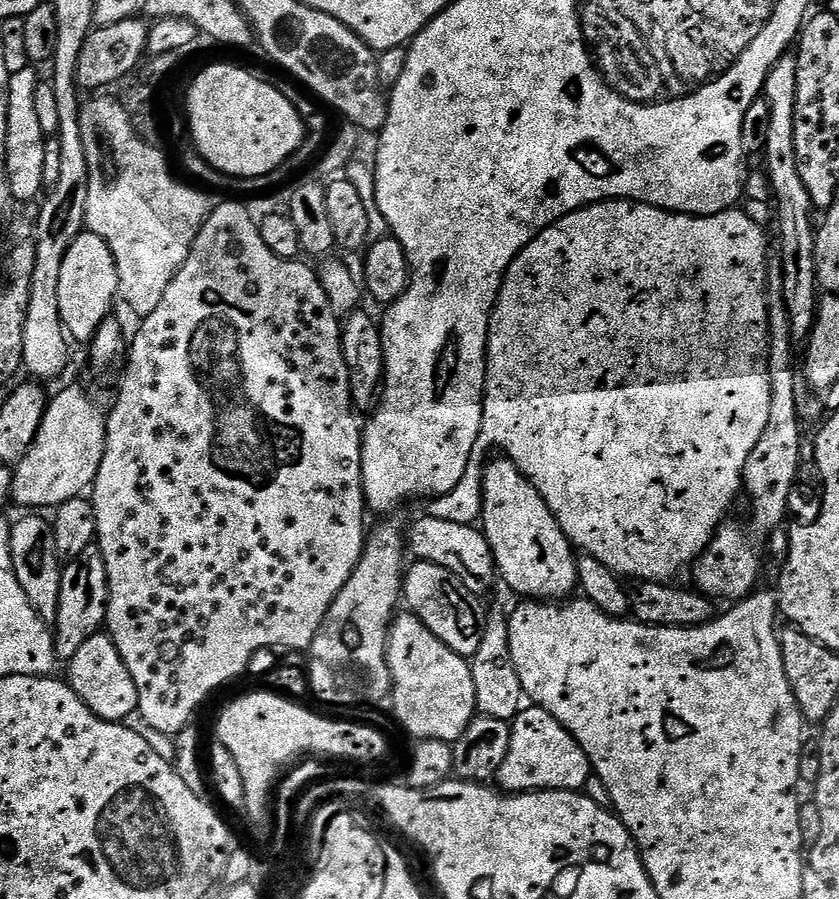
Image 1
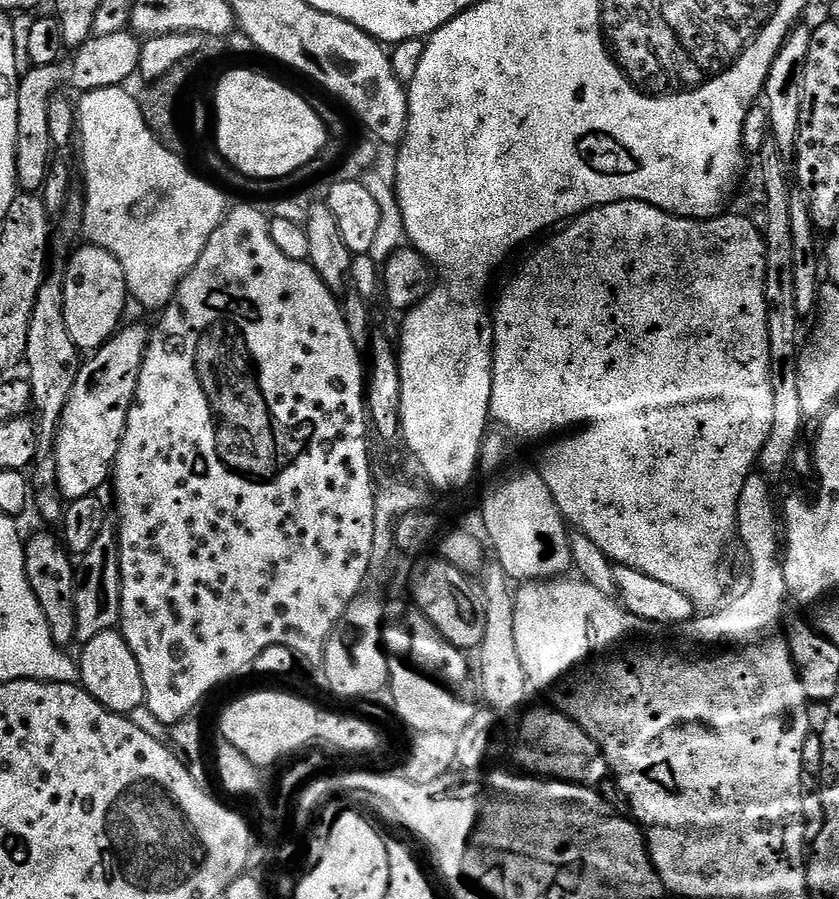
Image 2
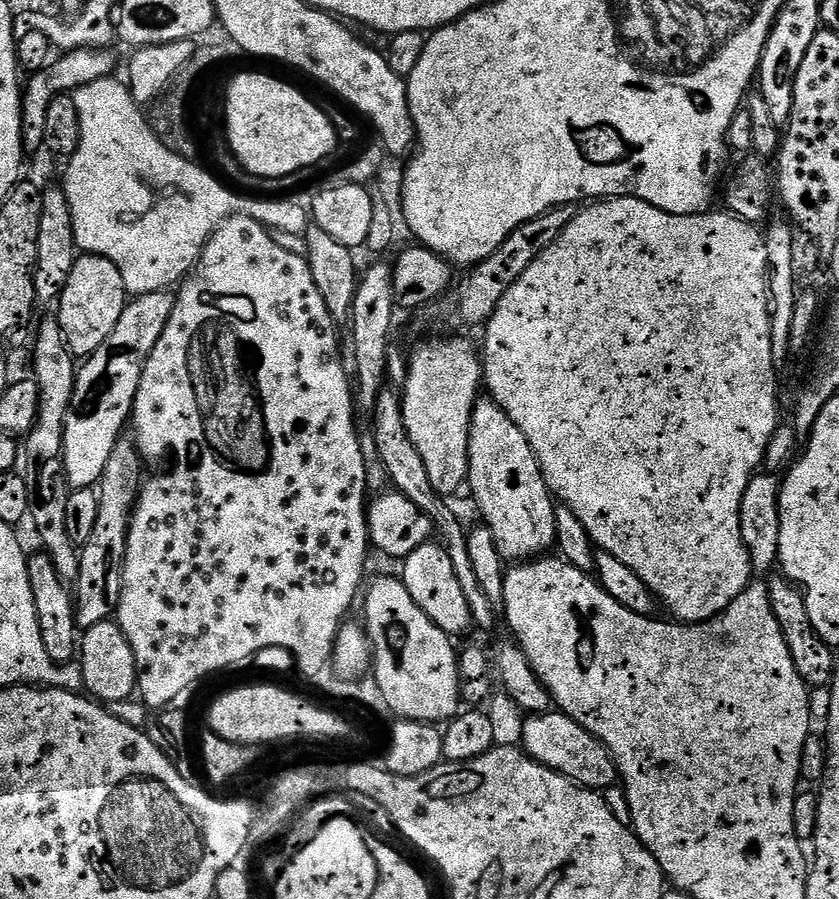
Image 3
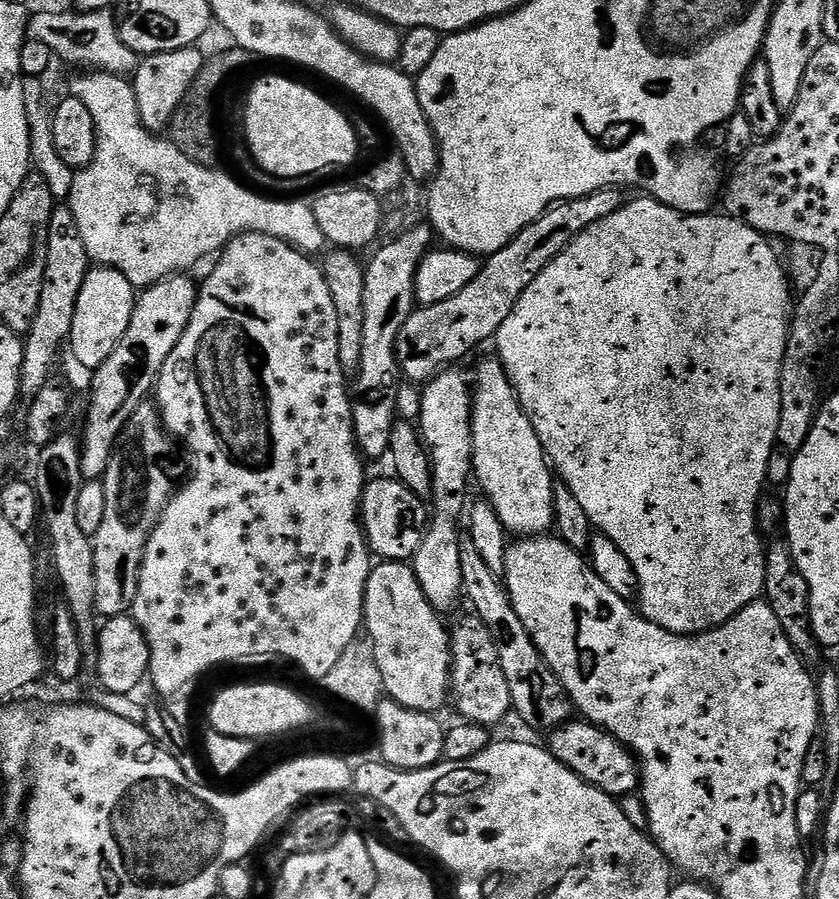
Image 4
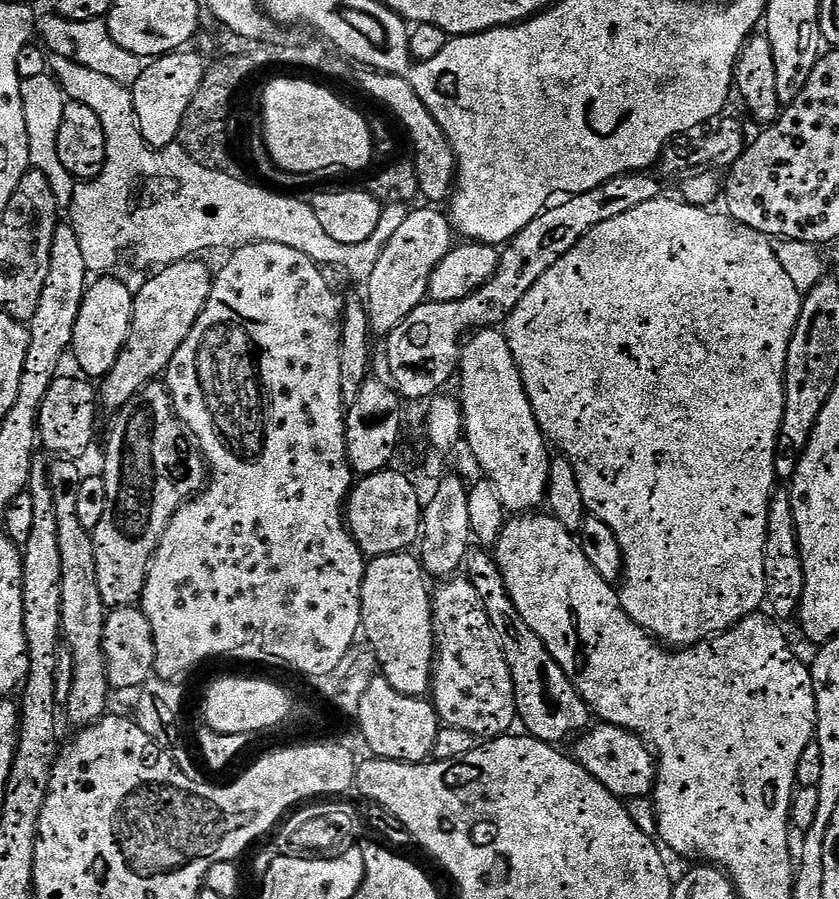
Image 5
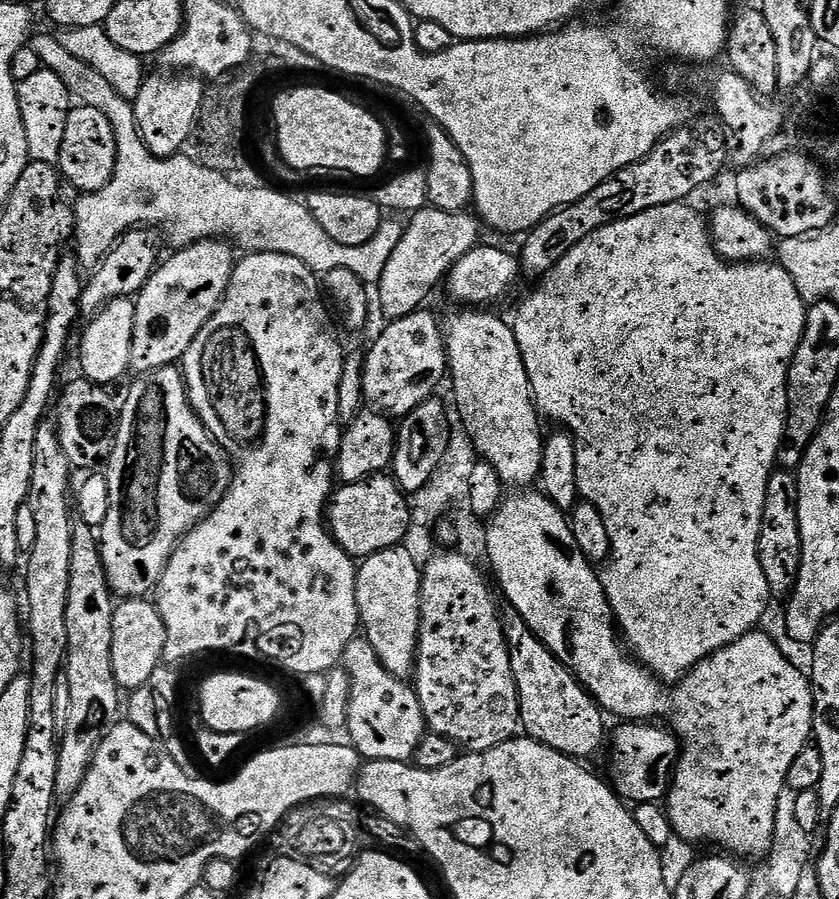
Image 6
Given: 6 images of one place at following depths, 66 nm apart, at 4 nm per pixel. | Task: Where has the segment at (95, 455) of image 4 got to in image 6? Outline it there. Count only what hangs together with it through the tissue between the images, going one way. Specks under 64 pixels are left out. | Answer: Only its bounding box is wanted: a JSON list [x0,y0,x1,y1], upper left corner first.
[130,238,238,374]

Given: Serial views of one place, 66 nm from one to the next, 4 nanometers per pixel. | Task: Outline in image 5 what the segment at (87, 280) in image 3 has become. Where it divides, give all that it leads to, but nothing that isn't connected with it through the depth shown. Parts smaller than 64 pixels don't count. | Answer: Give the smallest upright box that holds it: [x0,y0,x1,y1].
[71,278,134,378]

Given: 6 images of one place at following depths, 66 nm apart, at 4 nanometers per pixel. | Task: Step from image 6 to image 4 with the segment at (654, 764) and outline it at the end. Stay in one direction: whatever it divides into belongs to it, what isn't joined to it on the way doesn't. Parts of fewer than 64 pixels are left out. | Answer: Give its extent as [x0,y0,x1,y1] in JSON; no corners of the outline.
[546,722,640,798]

